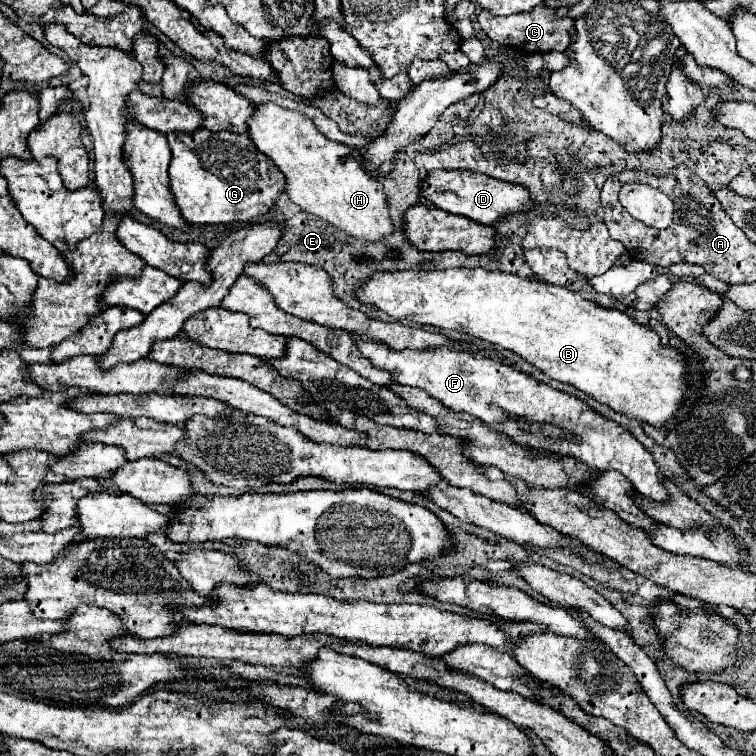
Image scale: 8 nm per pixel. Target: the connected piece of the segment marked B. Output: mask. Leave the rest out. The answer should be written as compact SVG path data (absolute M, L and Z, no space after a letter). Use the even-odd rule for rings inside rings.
M451 268L433 272L375 272L359 290L359 300L371 304L395 320L409 320L417 324L429 324L435 328L457 330L473 338L487 340L495 346L511 350L523 356L529 364L537 366L549 378L575 386L577 390L593 396L595 400L611 406L615 412L647 422L655 428L667 428L667 422L675 418L687 396L689 372L687 358L671 348L663 346L655 330L635 322L619 310L601 308L581 294L567 288L545 284L539 280L519 278L517 274L487 272L483 268Z

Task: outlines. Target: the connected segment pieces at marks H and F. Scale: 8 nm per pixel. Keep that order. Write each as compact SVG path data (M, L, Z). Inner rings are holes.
M273 102L255 106L255 114L247 124L255 146L287 176L285 190L303 212L333 224L357 240L381 242L391 234L393 220L389 216L383 184L381 180L371 180L359 162L341 162L341 156L347 156L349 152L347 146L317 132L307 116L285 110Z
M355 338L355 342L361 354L369 358L373 366L381 370L389 370L397 384L421 388L429 396L437 398L443 406L453 408L457 412L469 412L471 416L477 416L491 428L507 432L513 440L519 440L521 444L529 444L533 448L551 448L551 452L557 452L563 456L565 454L577 456L585 464L595 466L597 470L605 470L605 472L617 470L631 482L631 486L639 494L651 496L651 500L667 500L667 488L663 488L663 478L667 480L667 476L661 474L661 468L657 466L653 454L647 452L647 448L629 430L621 428L617 422L595 412L581 398L571 396L567 392L553 390L551 386L537 382L529 374L519 372L513 366L507 366L493 358L473 356L473 354L453 350L453 348L437 348L437 350L427 350L427 352L425 350L393 352L385 344L375 344L367 338ZM511 414L523 416L531 422L555 424L579 436L581 442L559 440L559 438L545 436L541 432L533 434L529 430L523 430L515 420L511 420L509 418Z

